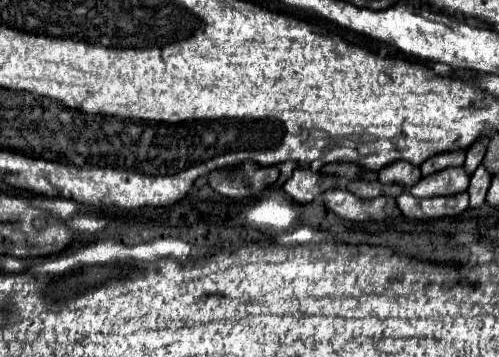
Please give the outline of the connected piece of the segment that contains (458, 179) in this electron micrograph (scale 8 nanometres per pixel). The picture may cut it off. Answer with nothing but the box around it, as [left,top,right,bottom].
[410,168,470,198]

